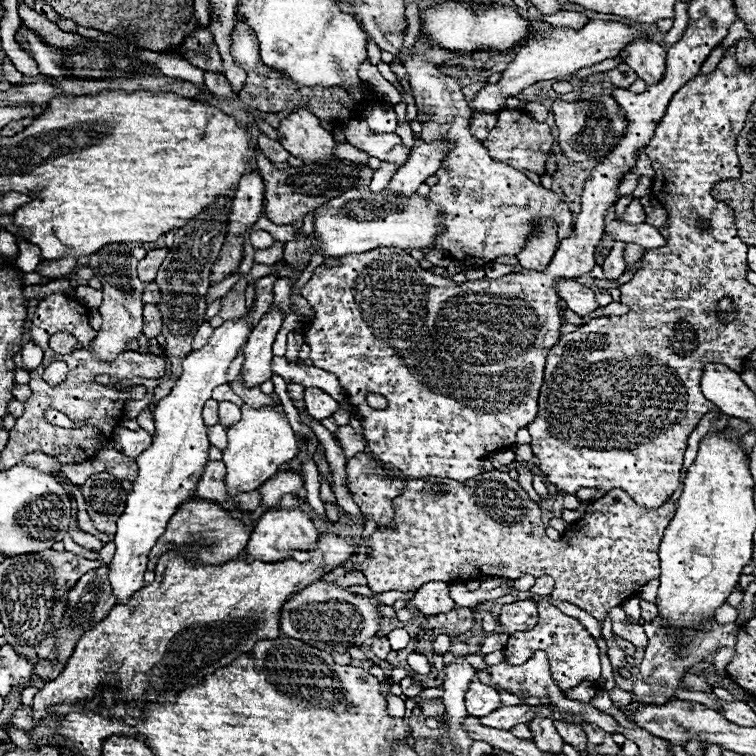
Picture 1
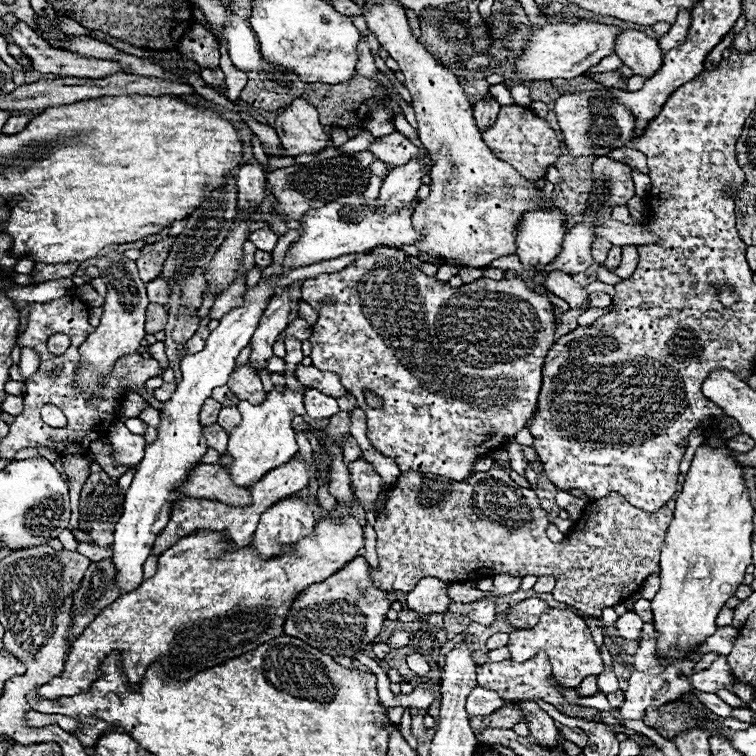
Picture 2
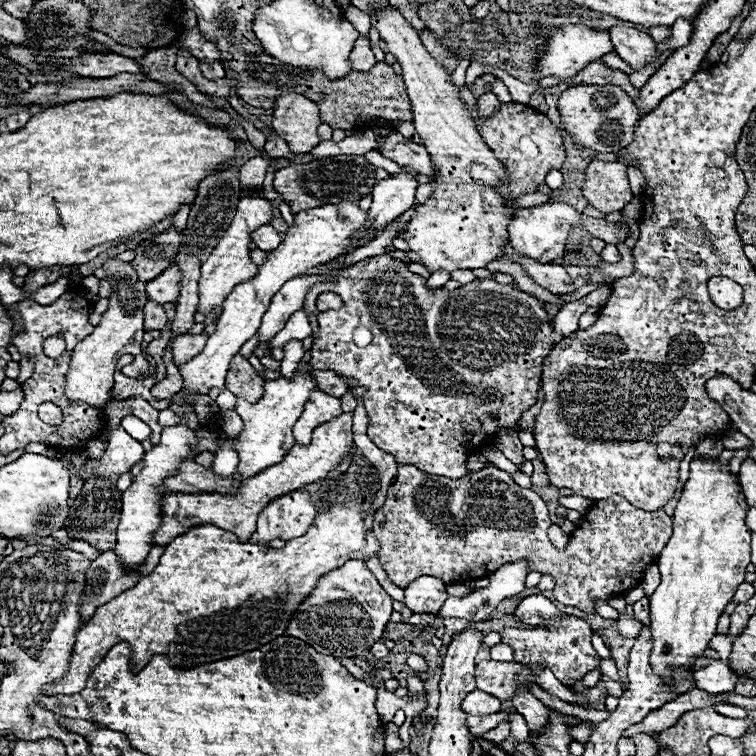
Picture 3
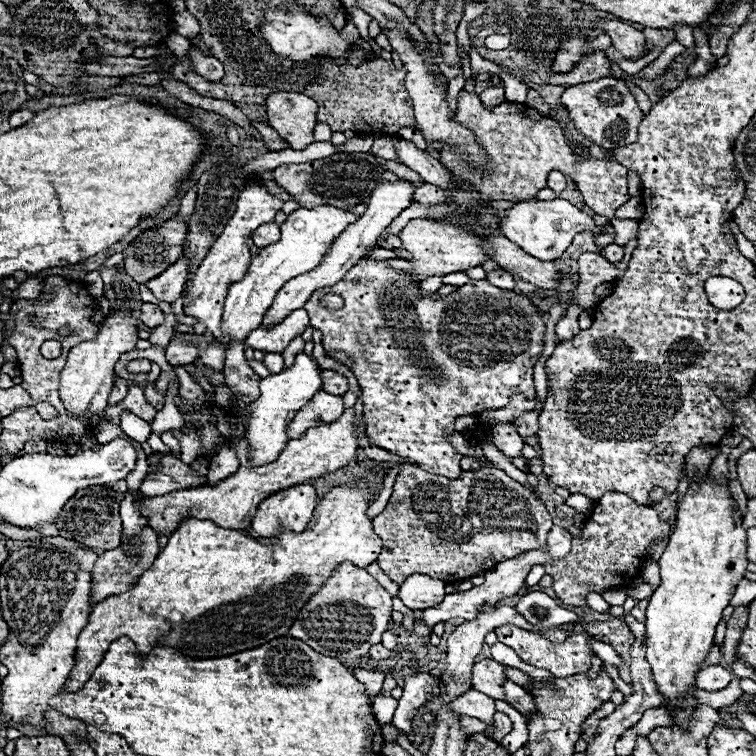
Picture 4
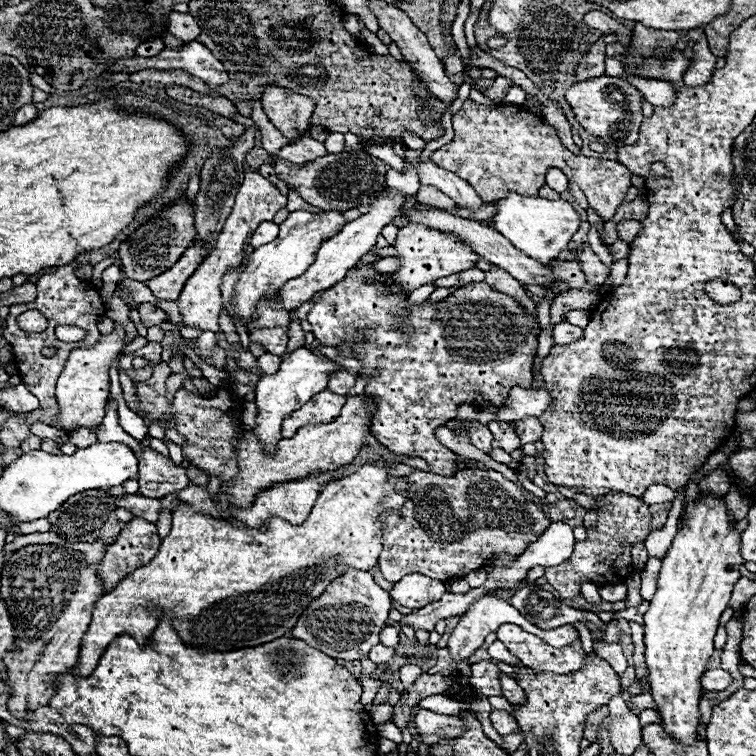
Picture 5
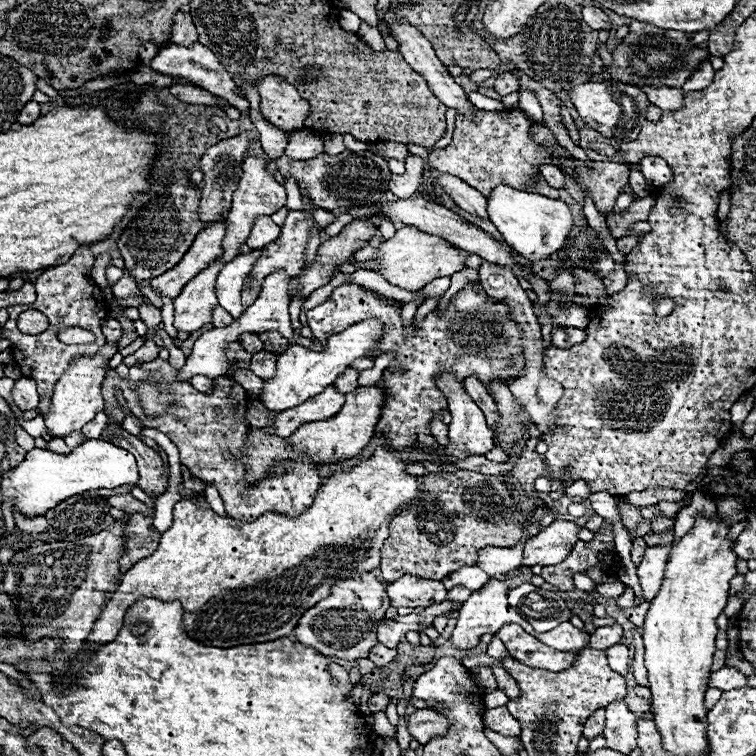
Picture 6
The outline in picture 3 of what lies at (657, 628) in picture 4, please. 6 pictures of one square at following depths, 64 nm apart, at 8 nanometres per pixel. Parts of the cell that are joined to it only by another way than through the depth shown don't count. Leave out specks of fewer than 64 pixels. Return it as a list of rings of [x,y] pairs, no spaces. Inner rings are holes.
[[[694,458],[690,464],[690,478],[684,484],[680,500],[674,510],[674,530],[664,546],[658,566],[662,582],[650,598],[650,628],[654,648],[650,652],[650,662],[654,672],[658,672],[668,684],[672,680],[674,668],[690,666],[708,648],[710,638],[716,634],[716,622],[724,612],[724,606],[732,600],[736,586],[744,582],[746,566],[750,564],[750,528],[746,526],[750,506],[746,504],[742,486],[736,476],[732,476],[728,464],[720,464],[718,458]]]

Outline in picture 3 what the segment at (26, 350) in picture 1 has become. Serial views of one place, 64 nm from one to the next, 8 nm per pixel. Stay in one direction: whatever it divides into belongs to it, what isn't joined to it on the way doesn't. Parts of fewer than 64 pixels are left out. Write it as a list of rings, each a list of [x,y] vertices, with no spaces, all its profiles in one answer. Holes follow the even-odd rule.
[[[24,357],[19,362],[19,365],[20,365],[20,375],[17,381],[20,384],[22,384],[31,377],[35,363],[31,361],[30,359],[28,359],[27,357]]]

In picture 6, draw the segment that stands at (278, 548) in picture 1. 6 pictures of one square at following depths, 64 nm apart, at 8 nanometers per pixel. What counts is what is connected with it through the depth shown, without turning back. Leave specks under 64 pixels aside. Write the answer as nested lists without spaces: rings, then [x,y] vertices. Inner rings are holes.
[[[156,358],[152,362],[144,362],[140,366],[132,366],[130,368],[130,374],[126,380],[118,378],[116,372],[108,372],[106,378],[104,378],[104,386],[102,386],[102,394],[104,394],[104,404],[106,404],[106,414],[112,414],[112,418],[116,418],[118,422],[124,420],[124,414],[114,398],[114,388],[120,388],[124,392],[124,398],[126,398],[126,404],[130,408],[130,412],[140,418],[140,422],[144,424],[144,428],[158,428],[162,430],[180,450],[180,462],[190,470],[194,472],[194,476],[202,478],[206,484],[214,484],[224,500],[224,506],[226,506],[226,512],[230,518],[236,518],[236,520],[242,520],[242,522],[254,522],[258,516],[262,516],[264,512],[280,512],[284,516],[300,516],[302,512],[306,512],[306,508],[310,508],[310,504],[314,502],[314,496],[320,488],[320,478],[318,478],[318,470],[314,464],[310,464],[308,460],[300,460],[300,462],[286,462],[282,466],[276,466],[276,470],[262,478],[260,482],[256,482],[254,486],[248,486],[244,482],[244,464],[240,462],[240,450],[242,450],[242,444],[246,444],[246,434],[250,430],[250,424],[246,422],[246,406],[248,406],[248,394],[244,392],[244,388],[234,382],[232,378],[228,376],[222,376],[222,378],[216,378],[214,380],[214,392],[210,396],[194,390],[190,386],[190,382],[182,382],[182,384],[174,384],[172,390],[174,390],[174,396],[176,396],[176,402],[174,406],[168,408],[168,412],[164,416],[158,416],[158,418],[150,418],[150,416],[144,416],[144,410],[142,406],[138,404],[138,400],[132,396],[138,380],[146,378],[146,372],[152,376],[154,382],[162,382],[162,384],[172,384],[178,370],[174,370],[166,360],[162,358]],[[218,408],[220,408],[220,418],[222,418],[222,424],[214,424],[214,418],[218,420]],[[224,450],[232,452],[236,456],[236,464],[232,460],[226,460],[226,458],[218,458]]]

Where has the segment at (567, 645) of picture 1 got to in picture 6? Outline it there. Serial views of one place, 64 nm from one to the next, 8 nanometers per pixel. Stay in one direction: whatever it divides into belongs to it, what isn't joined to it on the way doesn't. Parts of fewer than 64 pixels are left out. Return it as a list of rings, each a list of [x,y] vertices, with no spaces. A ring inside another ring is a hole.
[[[504,624],[496,636],[504,642],[508,648],[510,656],[514,656],[518,662],[530,666],[530,668],[540,668],[540,670],[550,670],[550,672],[564,672],[570,668],[578,656],[578,650],[568,650],[560,652],[538,638],[530,636],[524,632],[518,624]]]

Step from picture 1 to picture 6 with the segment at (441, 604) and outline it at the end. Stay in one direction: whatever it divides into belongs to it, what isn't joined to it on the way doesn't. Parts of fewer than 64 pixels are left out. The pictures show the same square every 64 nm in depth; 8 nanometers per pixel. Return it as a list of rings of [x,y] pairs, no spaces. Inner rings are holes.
[[[402,576],[396,582],[390,582],[386,586],[386,592],[390,596],[390,604],[394,608],[408,606],[408,608],[426,608],[430,604],[438,604],[446,598],[448,590],[438,580],[426,580],[420,576]]]

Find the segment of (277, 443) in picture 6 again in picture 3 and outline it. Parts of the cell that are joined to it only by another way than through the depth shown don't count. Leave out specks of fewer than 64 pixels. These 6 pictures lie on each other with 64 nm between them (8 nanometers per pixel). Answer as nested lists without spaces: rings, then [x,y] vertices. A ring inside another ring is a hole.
[[[344,412],[338,418],[314,428],[312,442],[308,448],[302,448],[296,444],[280,464],[262,470],[260,474],[248,480],[242,480],[240,492],[234,498],[230,496],[226,498],[220,494],[168,494],[164,496],[164,502],[162,502],[164,522],[154,534],[154,544],[166,546],[170,544],[170,540],[174,540],[174,536],[198,524],[214,524],[218,528],[226,528],[234,532],[240,542],[248,542],[250,536],[256,532],[256,518],[258,518],[258,512],[262,512],[262,506],[270,504],[270,500],[278,496],[284,496],[286,492],[300,490],[306,484],[326,478],[330,470],[340,466],[342,458],[350,452],[350,448],[352,448],[352,412]]]

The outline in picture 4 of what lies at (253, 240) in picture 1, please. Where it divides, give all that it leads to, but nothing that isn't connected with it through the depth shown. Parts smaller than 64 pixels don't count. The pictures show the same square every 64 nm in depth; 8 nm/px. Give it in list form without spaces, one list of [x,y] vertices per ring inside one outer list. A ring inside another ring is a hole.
[[[270,222],[270,224],[258,226],[254,230],[254,234],[252,234],[252,240],[254,240],[254,246],[258,246],[258,248],[266,248],[266,246],[278,242],[280,240],[280,228],[278,228],[278,224]]]

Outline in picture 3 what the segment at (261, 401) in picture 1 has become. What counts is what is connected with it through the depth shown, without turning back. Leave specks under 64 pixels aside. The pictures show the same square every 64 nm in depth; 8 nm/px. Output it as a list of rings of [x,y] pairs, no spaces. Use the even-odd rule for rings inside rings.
[[[234,356],[232,364],[230,364],[230,372],[226,374],[226,388],[230,392],[234,392],[236,398],[254,402],[254,400],[262,398],[264,380],[256,374],[256,370],[252,368],[252,364],[246,358]]]

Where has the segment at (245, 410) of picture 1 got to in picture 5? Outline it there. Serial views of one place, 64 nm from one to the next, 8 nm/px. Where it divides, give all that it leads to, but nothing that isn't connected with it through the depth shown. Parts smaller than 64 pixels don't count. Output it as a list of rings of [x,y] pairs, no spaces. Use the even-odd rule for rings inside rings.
[[[298,348],[288,358],[282,360],[280,370],[276,374],[266,374],[258,380],[256,400],[254,400],[258,416],[256,416],[256,426],[252,428],[252,432],[258,438],[258,442],[264,446],[266,454],[274,452],[278,440],[282,440],[282,422],[290,416],[290,412],[296,412],[298,408],[302,408],[302,404],[306,404],[306,400],[322,392],[328,384],[328,374],[334,372],[336,368],[338,368],[336,362],[332,360],[324,362],[308,348]]]

